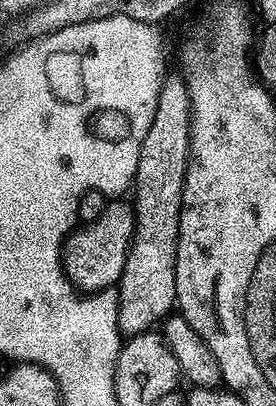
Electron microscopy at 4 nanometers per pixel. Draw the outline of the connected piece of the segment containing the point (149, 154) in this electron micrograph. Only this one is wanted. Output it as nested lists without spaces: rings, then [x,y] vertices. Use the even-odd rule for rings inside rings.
[[[165,77],[158,108],[154,108],[154,120],[146,132],[146,140],[142,140],[142,152],[138,152],[138,172],[130,198],[136,227],[116,290],[118,328],[124,336],[149,333],[155,327],[152,325],[169,317],[176,306],[176,249],[182,188],[188,167],[190,118],[183,79]]]

